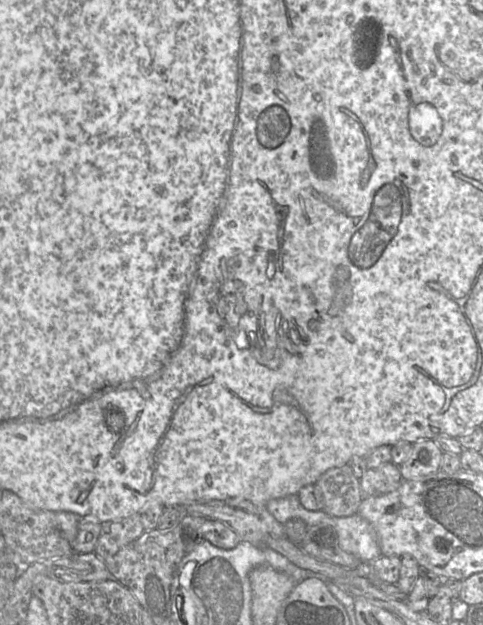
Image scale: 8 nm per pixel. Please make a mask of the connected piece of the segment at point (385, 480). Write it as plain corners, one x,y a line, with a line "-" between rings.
392,462
368,468
360,480
363,499
395,490
402,483
400,467

